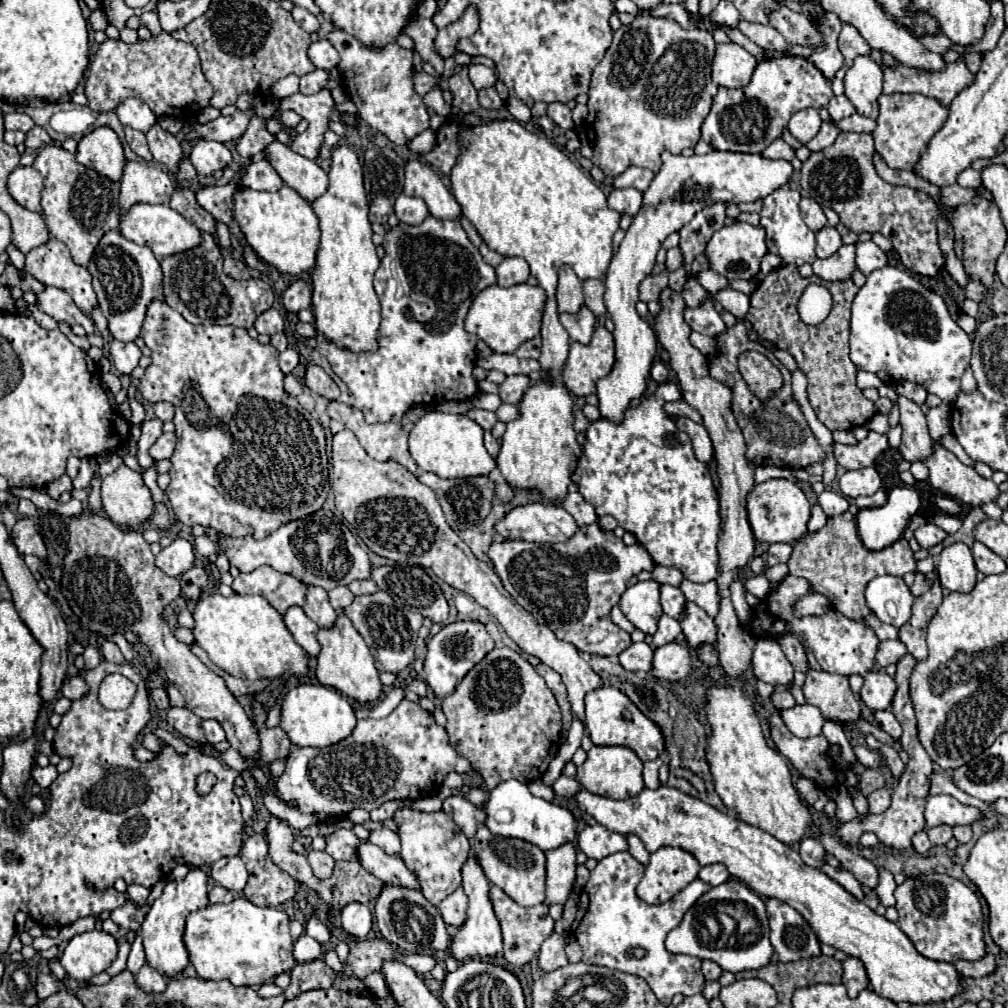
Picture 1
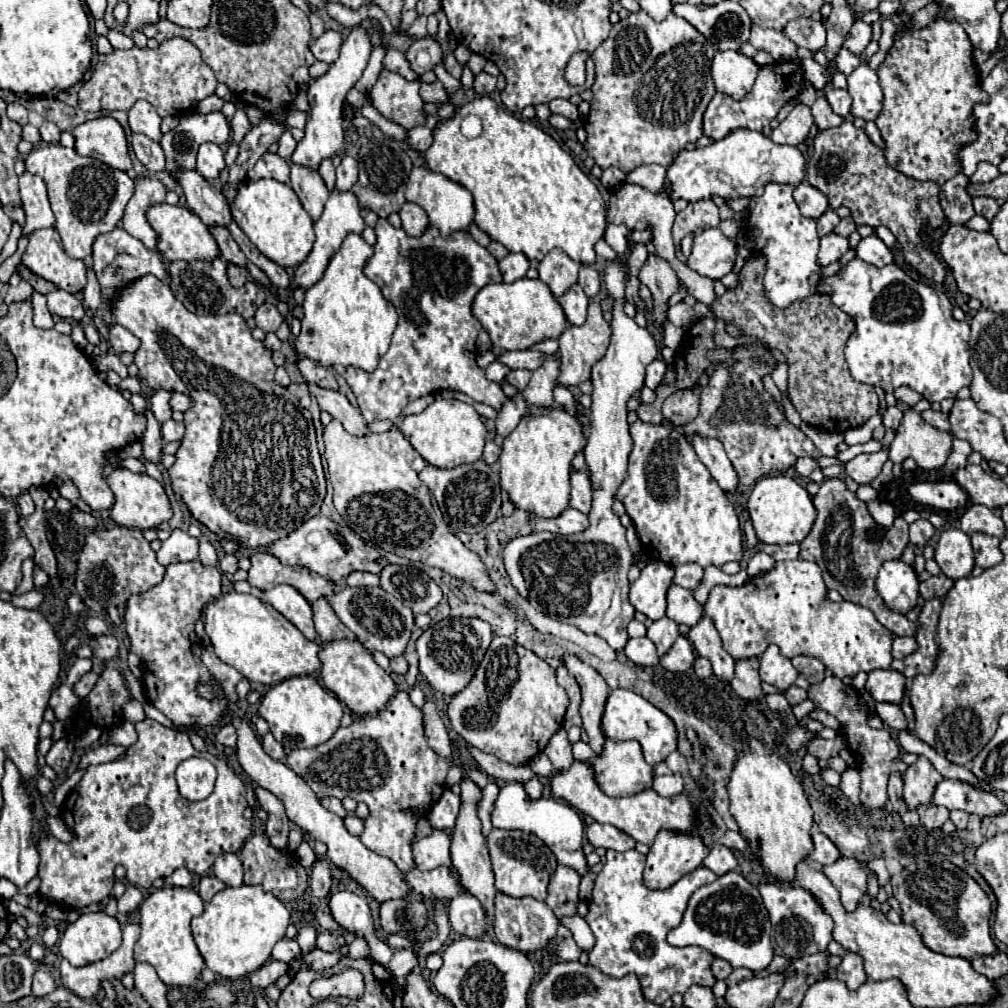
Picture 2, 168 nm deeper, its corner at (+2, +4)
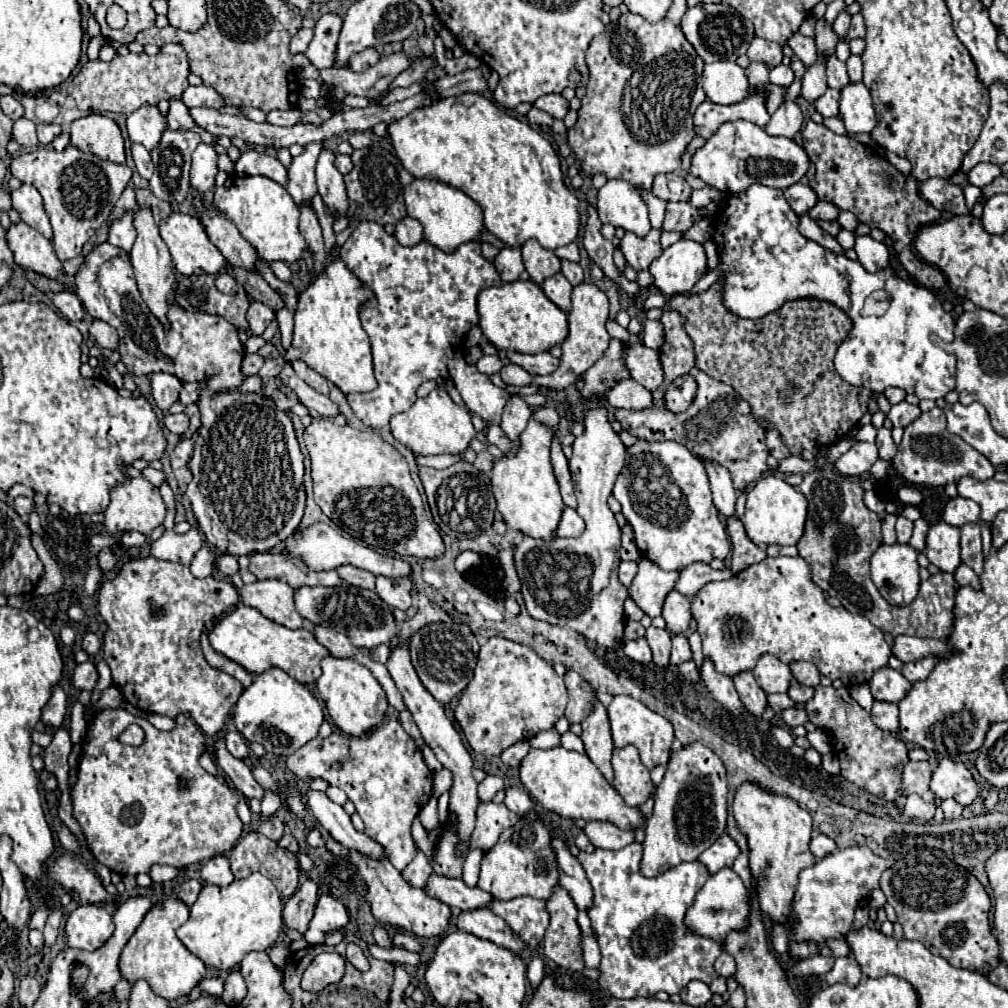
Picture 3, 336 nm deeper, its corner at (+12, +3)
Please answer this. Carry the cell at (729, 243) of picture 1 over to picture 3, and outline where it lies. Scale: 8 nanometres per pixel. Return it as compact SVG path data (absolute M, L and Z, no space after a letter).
M680 239L650 265L654 285L664 295L688 293L706 273L708 261L702 243L692 239Z

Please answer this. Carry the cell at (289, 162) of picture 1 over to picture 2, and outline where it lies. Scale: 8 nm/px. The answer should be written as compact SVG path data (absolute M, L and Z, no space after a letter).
M290 164L292 168L292 190L298 194L304 210L308 212L308 216L312 218L312 222L316 222L324 210L324 202L328 200L330 192L324 186L324 180L318 172L310 172L310 168L302 168L296 164Z

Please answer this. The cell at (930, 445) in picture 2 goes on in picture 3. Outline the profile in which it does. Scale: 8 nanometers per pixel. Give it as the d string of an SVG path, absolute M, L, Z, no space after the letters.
M934 407L928 413L922 413L920 419L916 419L904 429L904 439L898 447L896 457L892 459L892 465L906 481L930 487L940 487L946 485L948 481L958 481L964 475L986 481L996 473L992 463L982 453L972 449L960 437L946 431L946 417L944 411L938 407Z

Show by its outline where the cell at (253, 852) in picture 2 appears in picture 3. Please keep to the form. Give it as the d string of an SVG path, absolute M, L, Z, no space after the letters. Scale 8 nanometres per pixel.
M248 833L246 837L242 837L234 845L234 849L230 853L230 865L232 865L232 873L234 873L236 879L244 879L244 877L248 877L254 871L262 873L264 877L268 877L276 885L276 889L280 891L280 895L284 899L292 897L296 887L298 887L300 867L298 867L296 855L292 851L288 851L288 849L282 849L276 841L266 839L262 833Z

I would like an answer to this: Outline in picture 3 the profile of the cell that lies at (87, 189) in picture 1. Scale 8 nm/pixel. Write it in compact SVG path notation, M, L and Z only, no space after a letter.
M68 145L64 151L36 149L22 153L12 159L10 171L22 183L34 185L44 197L44 209L54 231L52 247L60 261L82 255L84 243L88 243L104 225L132 177L132 169L128 165L102 161L96 155L78 151L72 145Z

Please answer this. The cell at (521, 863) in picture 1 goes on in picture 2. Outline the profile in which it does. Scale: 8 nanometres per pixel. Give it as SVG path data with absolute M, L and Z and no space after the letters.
M492 830L488 836L488 848L490 848L490 860L496 876L496 890L522 898L532 896L536 900L546 900L548 896L548 882L556 870L556 856L550 852L550 848L534 834L522 832L522 830Z

